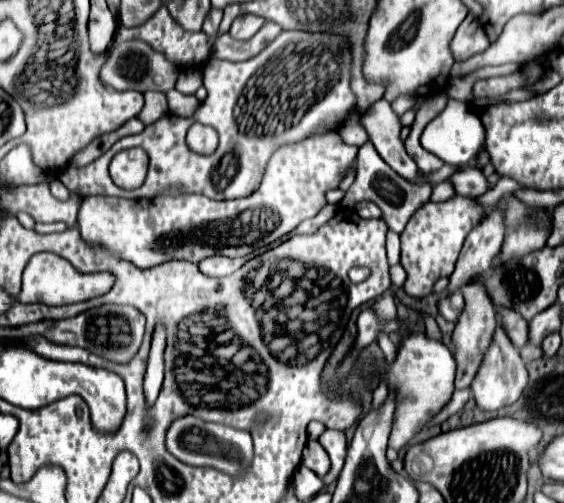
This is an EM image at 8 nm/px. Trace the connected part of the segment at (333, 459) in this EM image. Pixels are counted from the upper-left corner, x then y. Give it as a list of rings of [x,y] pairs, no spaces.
[[[326,429],[322,435],[320,435],[320,445],[326,449],[328,457],[330,457],[330,471],[324,475],[324,483],[332,483],[338,479],[340,471],[342,471],[342,465],[344,465],[344,459],[346,459],[346,437],[342,431],[330,431]]]

